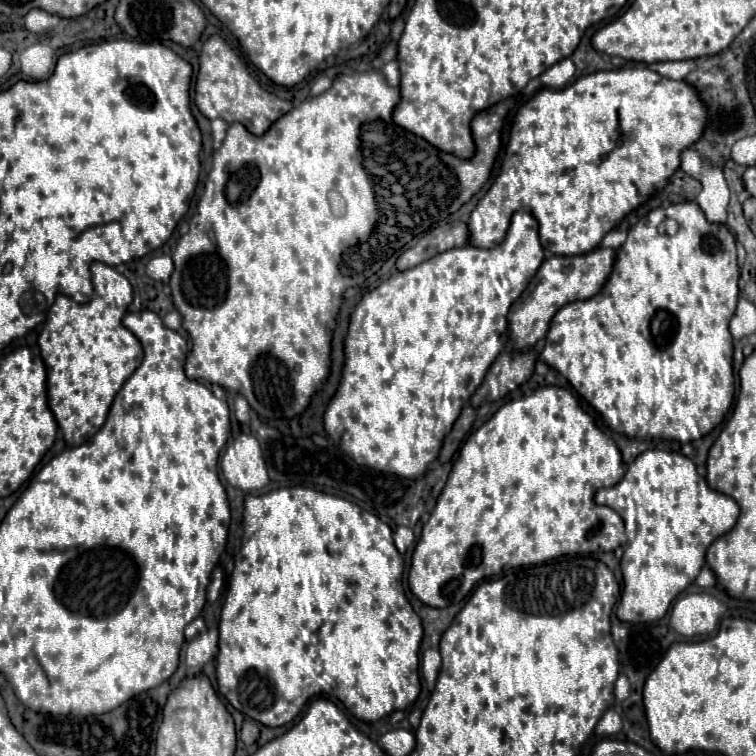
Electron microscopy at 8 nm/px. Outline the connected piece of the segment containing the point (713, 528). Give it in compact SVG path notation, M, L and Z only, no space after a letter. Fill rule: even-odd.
M644 451L644 473L630 469L622 485L622 501L618 485L598 493L598 503L612 507L622 517L628 535L620 560L623 589L616 617L628 623L652 623L662 619L672 601L696 581L706 563L706 549L736 525L740 507L732 497L712 491L696 473L696 465L680 453Z

